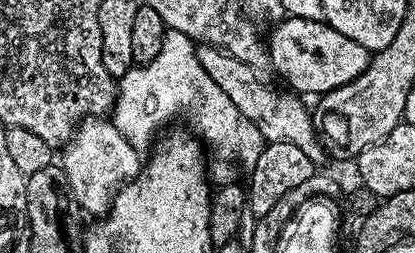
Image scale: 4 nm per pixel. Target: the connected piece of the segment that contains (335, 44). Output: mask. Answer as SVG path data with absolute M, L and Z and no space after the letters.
M286 17L283 20L283 23L271 35L269 32L268 63L271 68L274 66L286 78L287 84L285 83L285 86L291 92L311 91L314 97L327 95L332 89L360 77L360 73L364 73L364 69L370 64L371 52L366 51L364 45L344 37L344 33L336 33L329 23L316 19L296 19L293 17Z

